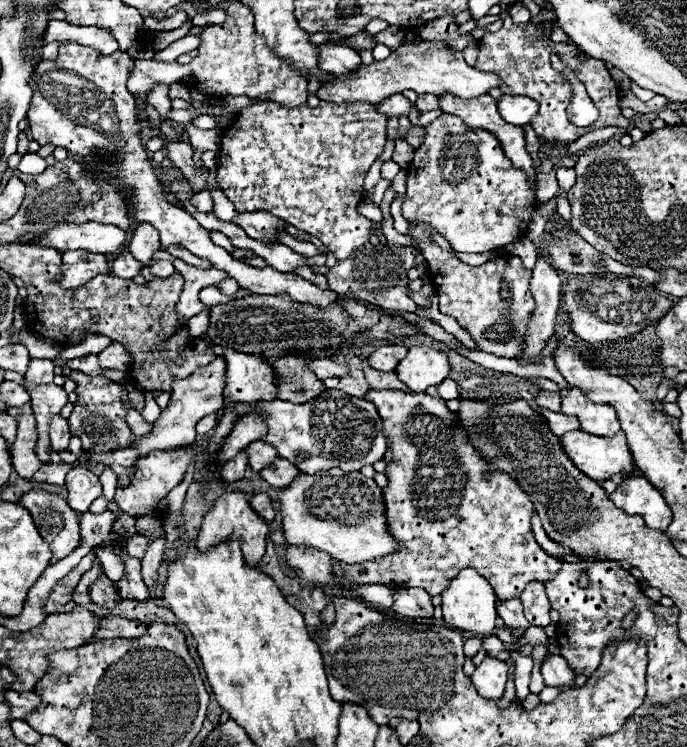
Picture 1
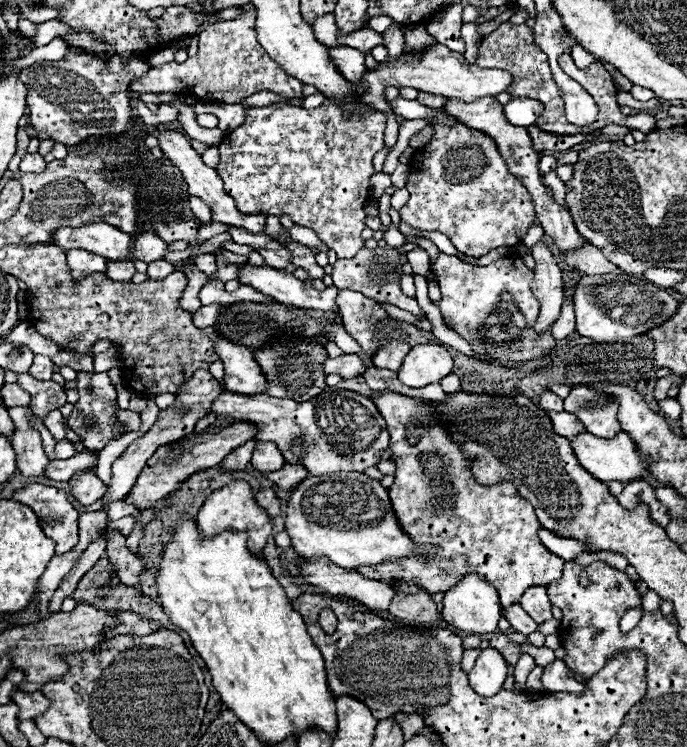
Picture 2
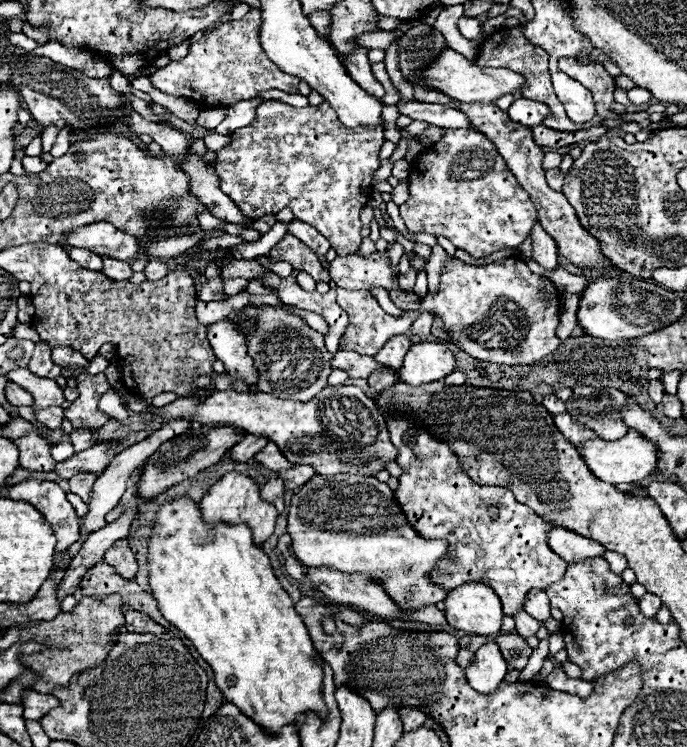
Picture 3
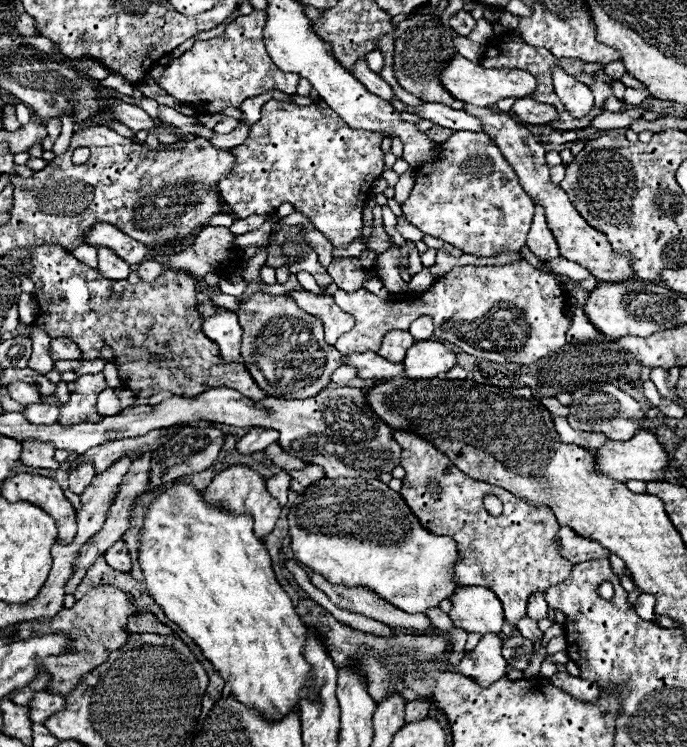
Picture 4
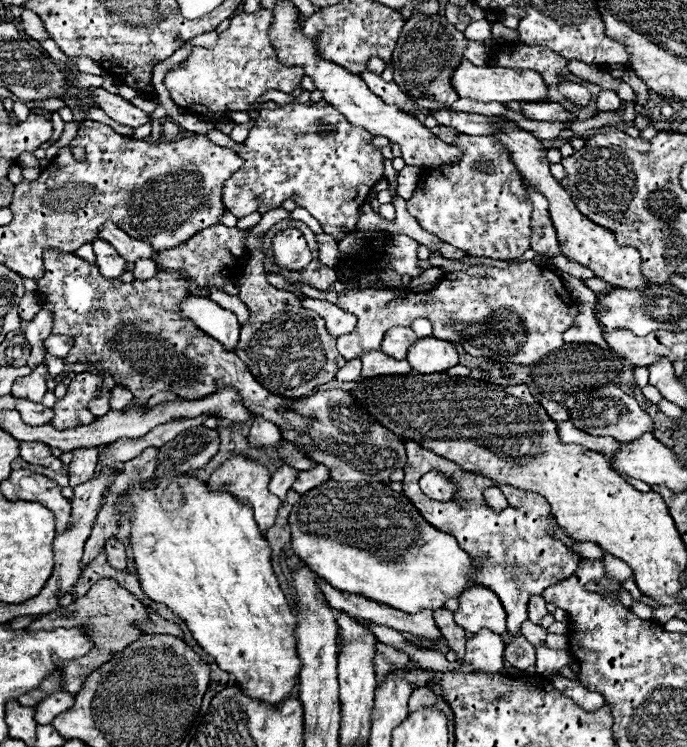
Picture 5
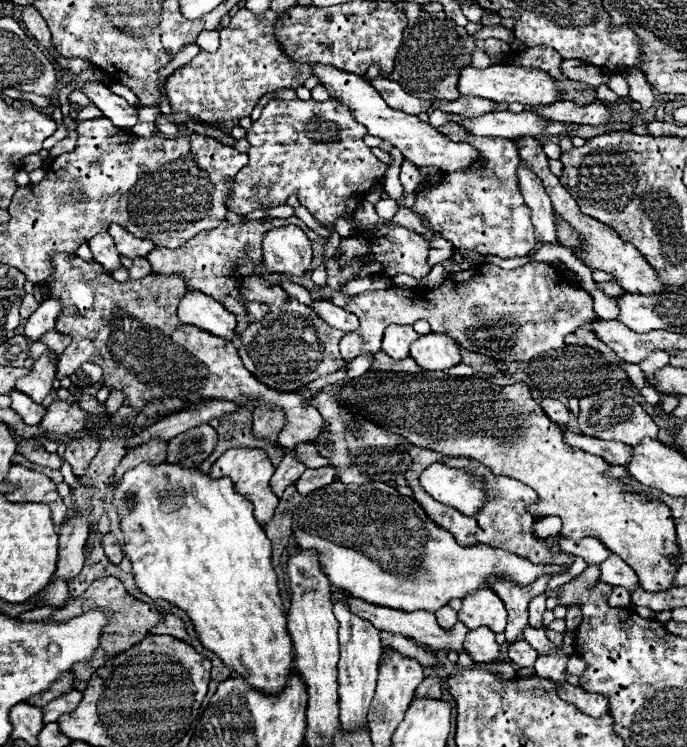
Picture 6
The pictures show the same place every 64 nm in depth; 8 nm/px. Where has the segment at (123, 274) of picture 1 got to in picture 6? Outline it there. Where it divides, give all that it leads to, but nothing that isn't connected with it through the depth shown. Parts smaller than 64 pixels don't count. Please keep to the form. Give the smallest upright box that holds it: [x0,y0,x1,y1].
[90,232,120,274]

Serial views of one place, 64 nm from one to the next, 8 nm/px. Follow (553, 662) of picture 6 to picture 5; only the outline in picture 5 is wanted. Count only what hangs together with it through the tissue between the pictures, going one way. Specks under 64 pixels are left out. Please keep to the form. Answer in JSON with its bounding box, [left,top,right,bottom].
[536,646,572,676]

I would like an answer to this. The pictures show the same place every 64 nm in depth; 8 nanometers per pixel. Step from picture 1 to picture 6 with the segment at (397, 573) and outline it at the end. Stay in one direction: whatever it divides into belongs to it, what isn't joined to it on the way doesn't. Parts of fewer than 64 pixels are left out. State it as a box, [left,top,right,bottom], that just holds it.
[406,446,574,644]

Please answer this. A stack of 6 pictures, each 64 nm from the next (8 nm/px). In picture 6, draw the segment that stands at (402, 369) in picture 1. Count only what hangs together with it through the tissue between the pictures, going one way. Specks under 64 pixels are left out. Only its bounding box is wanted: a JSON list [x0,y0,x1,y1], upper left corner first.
[410,334,460,372]

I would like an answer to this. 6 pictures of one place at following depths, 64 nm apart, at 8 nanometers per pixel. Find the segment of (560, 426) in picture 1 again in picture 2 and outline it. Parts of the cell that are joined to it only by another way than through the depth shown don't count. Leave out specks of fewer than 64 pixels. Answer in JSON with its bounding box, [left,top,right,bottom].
[546,412,584,438]

